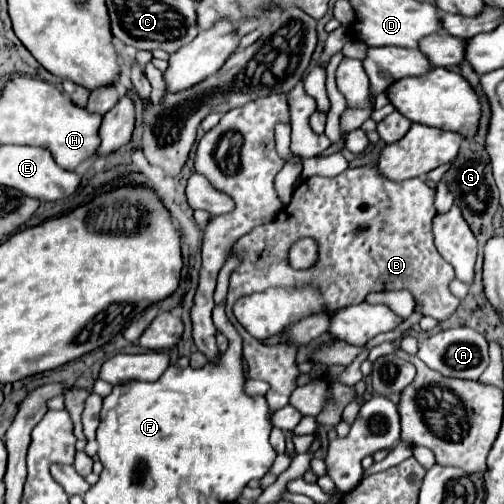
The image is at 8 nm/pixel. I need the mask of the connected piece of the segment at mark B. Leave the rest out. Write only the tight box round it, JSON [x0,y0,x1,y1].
[226,168,460,418]

